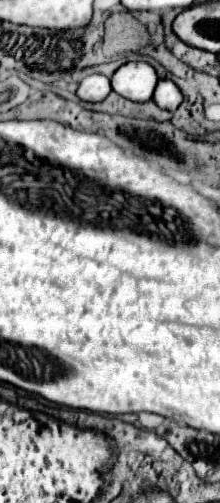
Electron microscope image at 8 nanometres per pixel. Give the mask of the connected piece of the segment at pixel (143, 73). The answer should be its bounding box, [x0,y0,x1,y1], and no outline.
[110,61,158,101]

